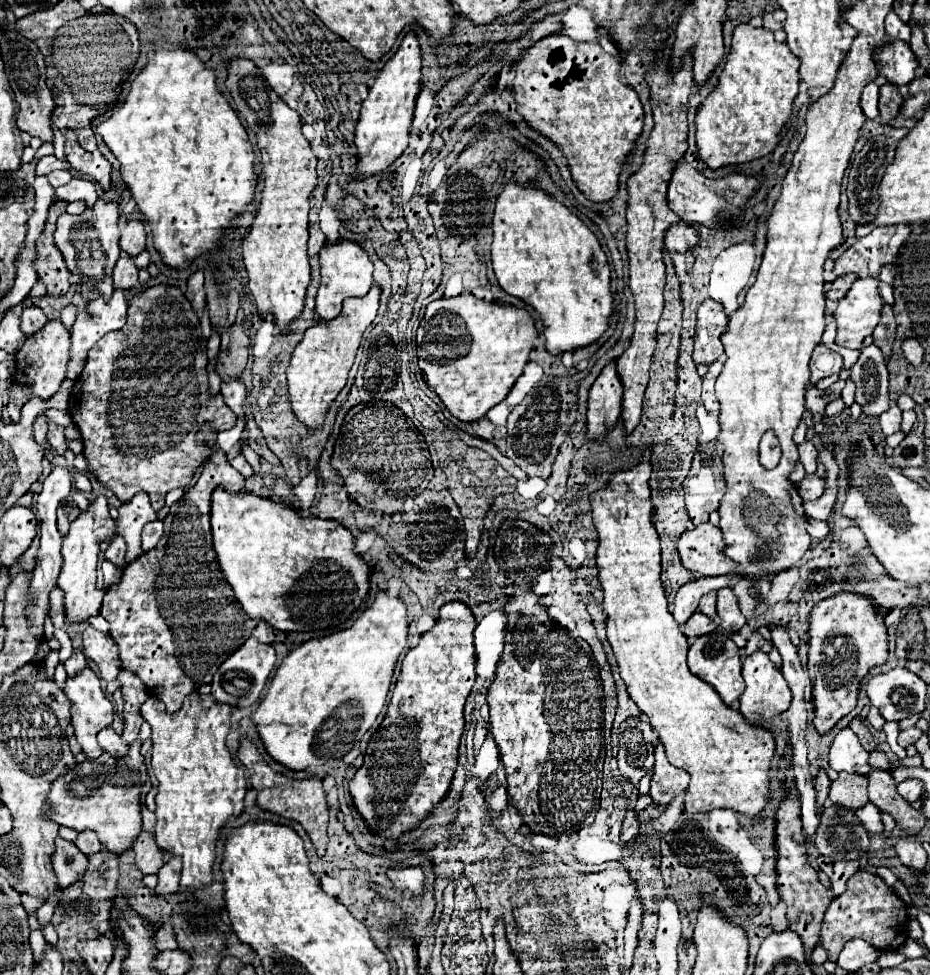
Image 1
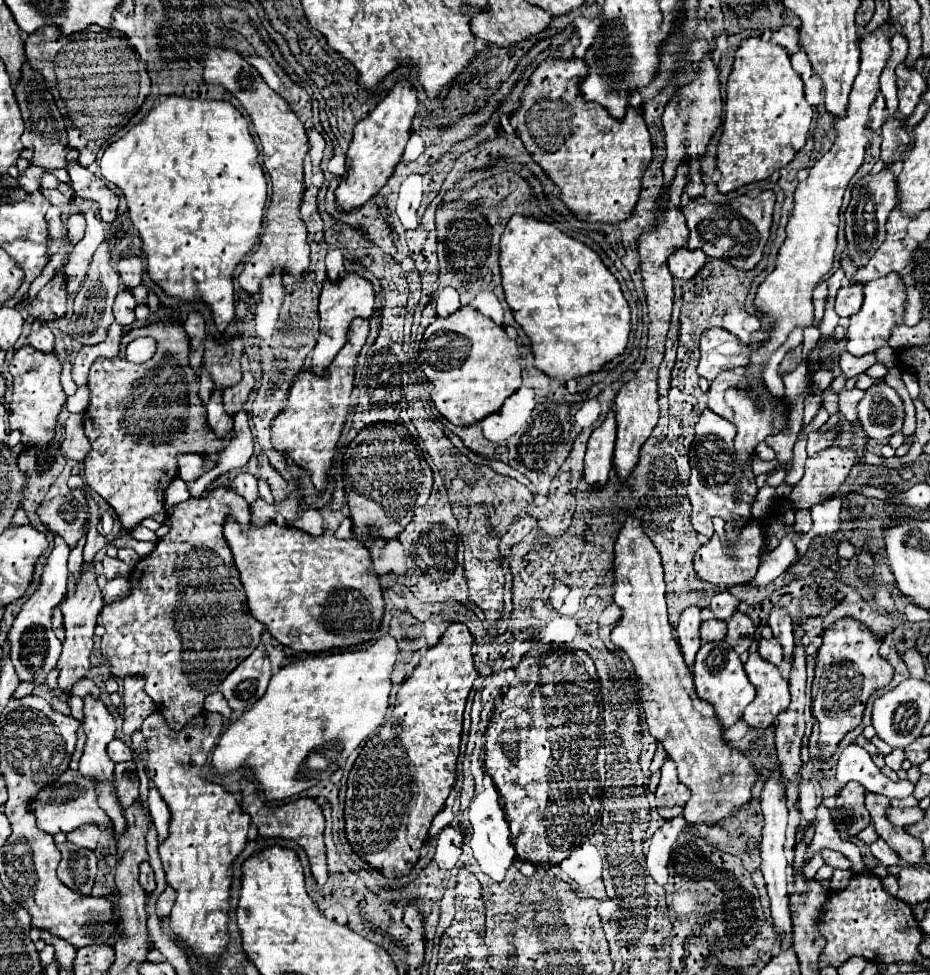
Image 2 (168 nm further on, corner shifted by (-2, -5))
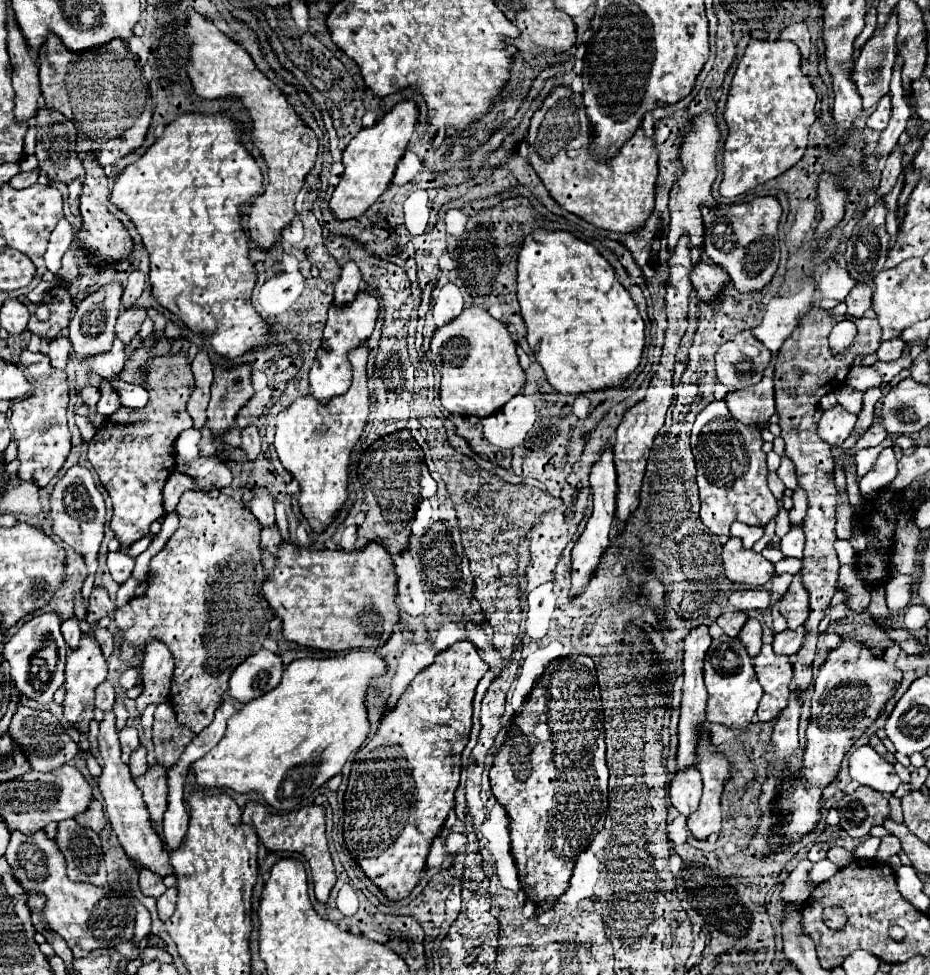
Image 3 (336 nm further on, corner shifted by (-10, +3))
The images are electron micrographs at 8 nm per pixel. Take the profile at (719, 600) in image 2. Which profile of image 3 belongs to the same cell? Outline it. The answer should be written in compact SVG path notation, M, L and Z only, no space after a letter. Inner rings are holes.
M736 590L728 598L732 610L764 610L770 606L770 594L764 590Z

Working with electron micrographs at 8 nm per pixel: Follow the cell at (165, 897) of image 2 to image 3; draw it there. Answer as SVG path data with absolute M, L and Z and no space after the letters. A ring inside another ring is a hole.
M168 888L160 898L158 898L158 916L160 920L168 920L174 912L176 906L176 888Z

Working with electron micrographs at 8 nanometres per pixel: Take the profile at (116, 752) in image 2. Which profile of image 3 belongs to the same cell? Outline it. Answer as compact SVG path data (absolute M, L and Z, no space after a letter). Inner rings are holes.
M122 728L120 730L120 748L122 748L122 760L128 762L130 754L140 746L140 738L138 738L138 730L136 728Z

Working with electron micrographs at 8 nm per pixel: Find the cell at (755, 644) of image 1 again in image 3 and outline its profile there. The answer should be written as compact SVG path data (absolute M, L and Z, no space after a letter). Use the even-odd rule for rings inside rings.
M804 626L796 628L796 630L784 630L780 634L774 634L774 642L772 648L776 654L784 654L784 656L792 656L800 650L802 646L802 638L804 638L806 630Z

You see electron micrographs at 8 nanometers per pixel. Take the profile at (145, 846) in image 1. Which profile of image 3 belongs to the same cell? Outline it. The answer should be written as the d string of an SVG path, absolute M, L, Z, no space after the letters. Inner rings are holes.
M140 870L140 890L146 896L158 898L158 896L162 896L166 892L166 886L162 884L160 876L152 874L150 870Z

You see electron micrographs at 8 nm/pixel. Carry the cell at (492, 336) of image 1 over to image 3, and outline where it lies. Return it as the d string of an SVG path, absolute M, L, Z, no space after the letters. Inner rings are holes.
M478 306L466 308L458 318L434 332L430 360L442 376L442 406L452 414L480 418L490 416L512 396L520 394L526 384L526 374L516 354L516 342L512 340L506 324L492 318L488 310Z

